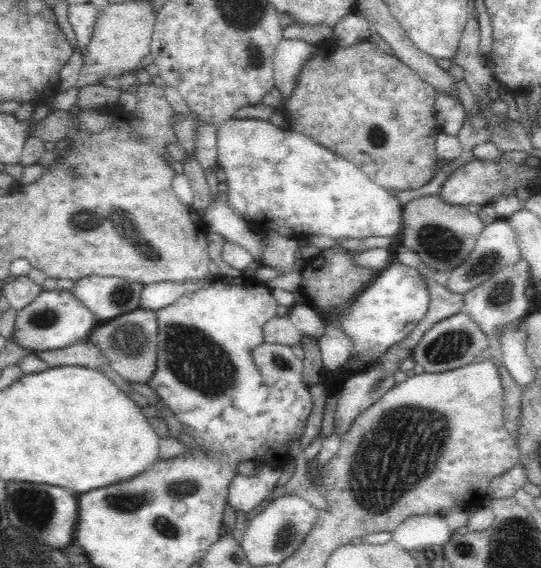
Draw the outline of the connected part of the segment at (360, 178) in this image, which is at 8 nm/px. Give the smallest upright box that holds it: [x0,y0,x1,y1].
[216,116,403,239]

